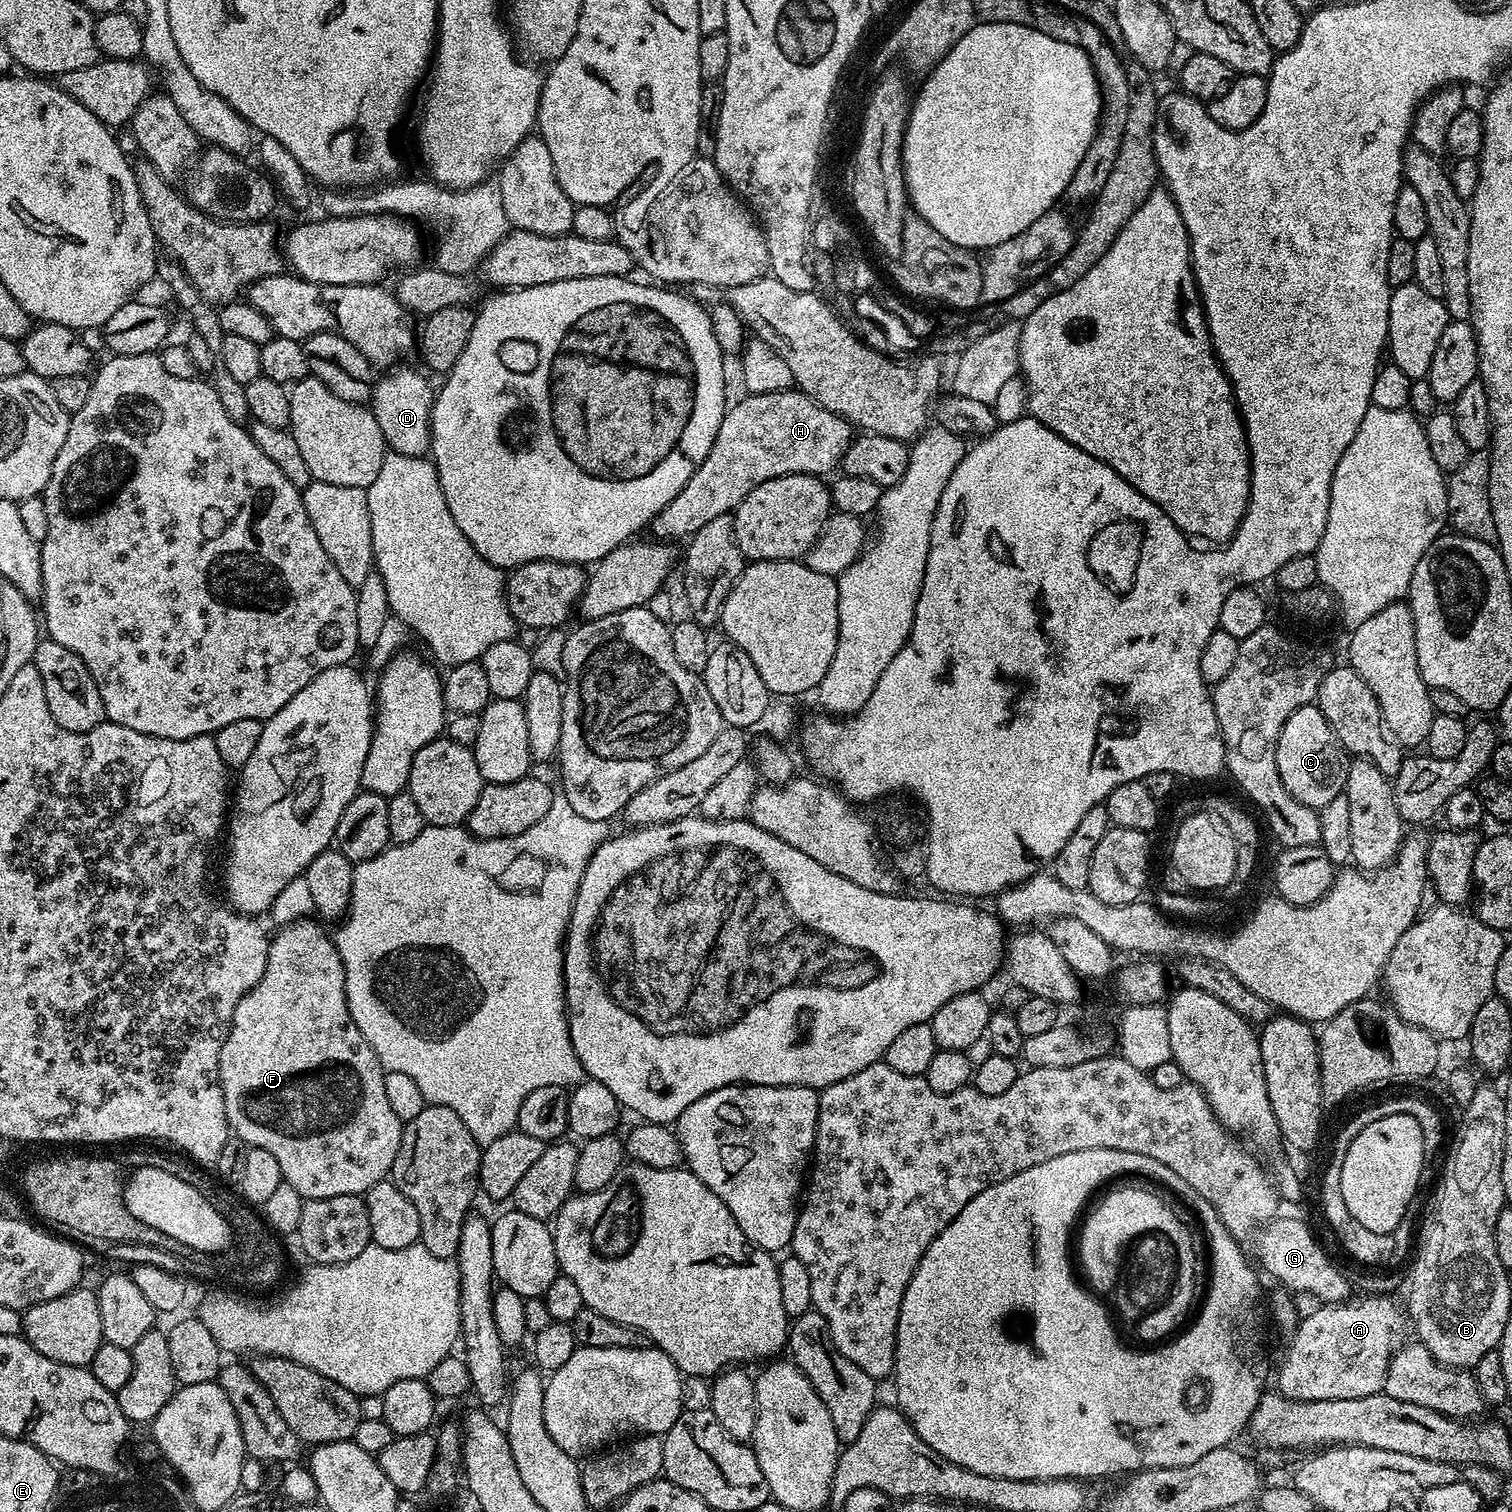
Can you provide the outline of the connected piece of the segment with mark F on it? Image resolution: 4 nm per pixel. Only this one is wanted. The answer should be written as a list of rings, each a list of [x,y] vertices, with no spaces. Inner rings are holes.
[[[312,918],[298,919],[293,924],[283,925],[277,931],[280,933],[271,937],[266,958],[266,974],[262,974],[258,986],[254,986],[254,990],[250,990],[250,994],[246,994],[234,1010],[232,1025],[220,1055],[220,1085],[226,1102],[228,1127],[234,1133],[235,1139],[241,1140],[249,1148],[267,1150],[277,1160],[284,1183],[294,1186],[294,1190],[298,1190],[298,1194],[305,1200],[338,1198],[338,1194],[364,1196],[378,1182],[389,1179],[404,1129],[398,1114],[394,1114],[394,1109],[386,1098],[386,1069],[378,1062],[378,1054],[370,1050],[370,1042],[362,1038],[362,1030],[354,1026],[354,1018],[350,1018],[348,1013],[346,978],[336,941],[329,933],[328,936],[324,933],[323,923],[320,925],[315,922],[320,923]]]

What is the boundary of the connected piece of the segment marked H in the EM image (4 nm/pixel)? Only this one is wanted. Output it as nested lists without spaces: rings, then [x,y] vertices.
[[[799,390],[743,398],[725,411],[714,446],[710,446],[710,454],[694,470],[690,482],[652,519],[650,532],[657,541],[691,538],[706,522],[729,515],[754,486],[762,486],[770,478],[790,474],[827,477],[827,472],[843,461],[854,439],[853,425]]]

